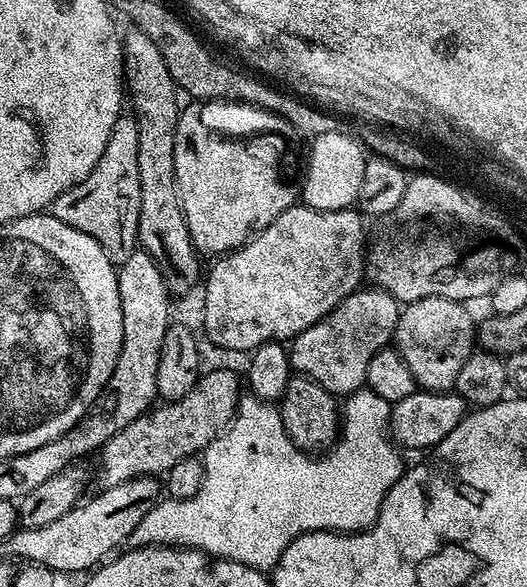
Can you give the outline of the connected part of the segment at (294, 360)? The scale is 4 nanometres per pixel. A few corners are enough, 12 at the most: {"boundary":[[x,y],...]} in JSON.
{"boundary":[[358,288],[292,338],[289,368],[334,395],[365,385],[399,302]]}

